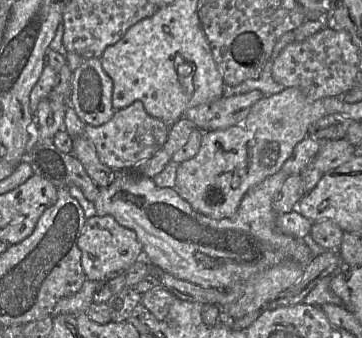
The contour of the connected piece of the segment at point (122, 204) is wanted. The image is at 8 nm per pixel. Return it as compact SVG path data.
M282 170L268 176L246 192L233 216L213 219L195 211L178 195L175 188L158 187L151 178L131 171L120 171L109 186L99 187L99 193L94 200L95 215L111 215L121 226L133 230L142 245L143 257L150 264L180 280L202 287L227 289L242 286L252 275L283 261L293 260L306 267L314 257L303 239L285 235L276 226L278 214L273 210L272 202L287 177Z

